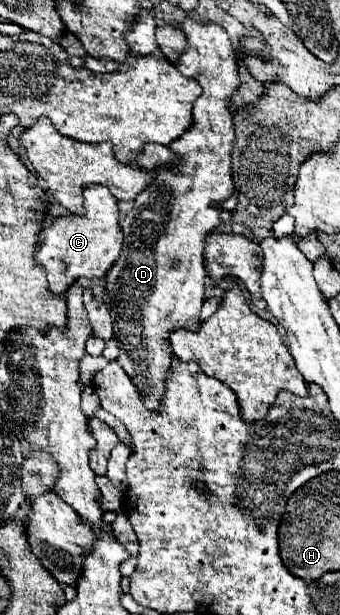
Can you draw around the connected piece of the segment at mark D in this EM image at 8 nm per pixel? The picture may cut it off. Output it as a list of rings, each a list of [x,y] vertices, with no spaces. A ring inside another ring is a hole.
[[[186,17],[186,19],[182,21],[182,31],[186,33],[188,45],[186,45],[186,49],[180,53],[180,59],[178,59],[178,63],[176,63],[176,69],[178,69],[182,75],[186,75],[186,77],[194,77],[194,79],[200,83],[200,87],[204,89],[202,95],[194,101],[194,111],[192,111],[192,113],[194,113],[194,123],[196,123],[196,125],[192,125],[182,137],[178,137],[176,141],[172,141],[172,143],[168,145],[168,149],[176,155],[176,159],[158,165],[158,175],[154,177],[152,185],[148,185],[148,189],[144,189],[144,191],[136,197],[132,211],[122,219],[124,251],[120,253],[118,267],[112,267],[112,269],[108,271],[108,277],[106,277],[106,281],[108,281],[106,287],[108,287],[110,299],[112,299],[110,315],[112,315],[112,321],[114,321],[114,335],[118,337],[118,345],[120,345],[118,363],[120,363],[122,369],[132,377],[132,381],[136,383],[136,387],[138,387],[140,393],[142,393],[144,405],[146,405],[148,409],[152,409],[152,411],[158,411],[158,407],[160,407],[158,401],[160,401],[160,397],[162,397],[162,393],[164,393],[164,379],[166,379],[166,371],[168,371],[168,367],[170,367],[168,363],[170,363],[172,349],[170,349],[168,345],[164,345],[164,341],[166,341],[168,335],[170,335],[172,331],[176,331],[176,329],[190,329],[190,331],[196,331],[196,329],[200,327],[200,323],[202,323],[202,319],[200,319],[200,309],[202,309],[202,303],[204,303],[204,285],[206,285],[204,241],[206,241],[206,235],[208,235],[212,229],[216,229],[216,227],[222,225],[222,219],[220,219],[220,215],[222,215],[222,203],[234,193],[234,181],[232,181],[232,169],[230,169],[230,161],[232,161],[230,153],[232,153],[232,147],[234,147],[234,125],[232,125],[232,113],[234,113],[234,111],[230,109],[230,101],[232,101],[234,91],[236,91],[238,85],[240,85],[240,81],[238,81],[236,53],[234,53],[234,49],[232,49],[232,45],[230,45],[228,33],[226,33],[226,29],[224,29],[222,25],[216,25],[216,23],[212,23],[212,21],[194,21],[194,19]],[[174,167],[176,167],[180,173],[174,173],[174,171],[172,171]]]

